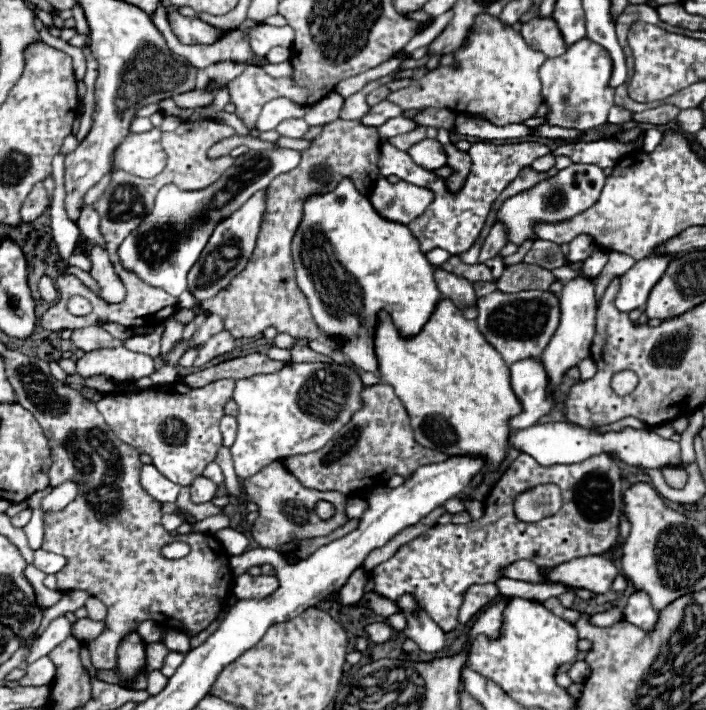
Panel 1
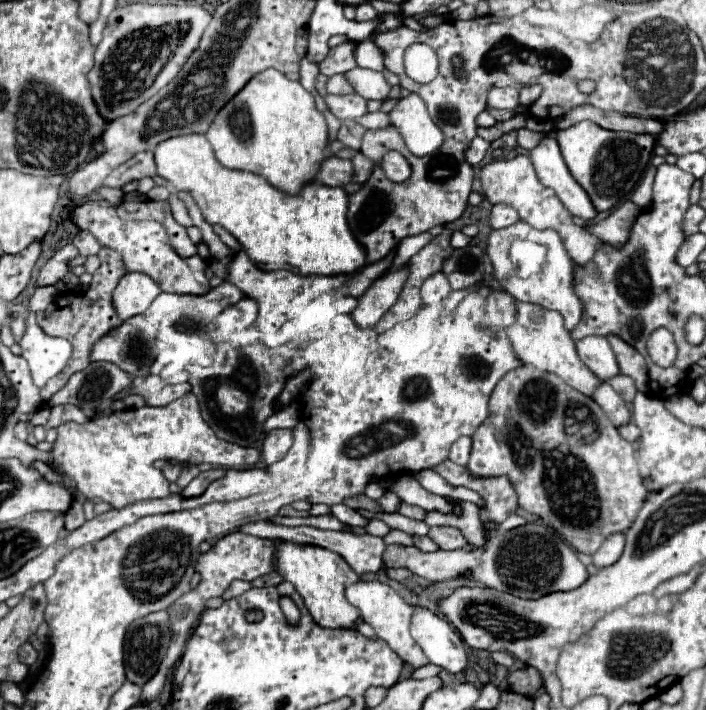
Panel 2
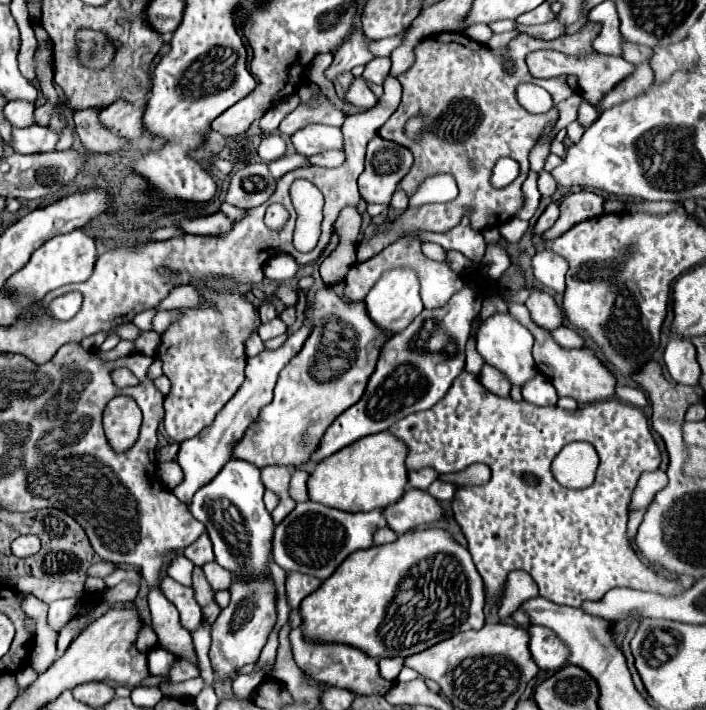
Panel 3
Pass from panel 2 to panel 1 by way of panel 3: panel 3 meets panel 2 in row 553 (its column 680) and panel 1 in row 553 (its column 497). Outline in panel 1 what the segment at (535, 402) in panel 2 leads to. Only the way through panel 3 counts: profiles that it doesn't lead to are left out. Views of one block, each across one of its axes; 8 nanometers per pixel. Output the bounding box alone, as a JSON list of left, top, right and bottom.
[370,454,624,632]

